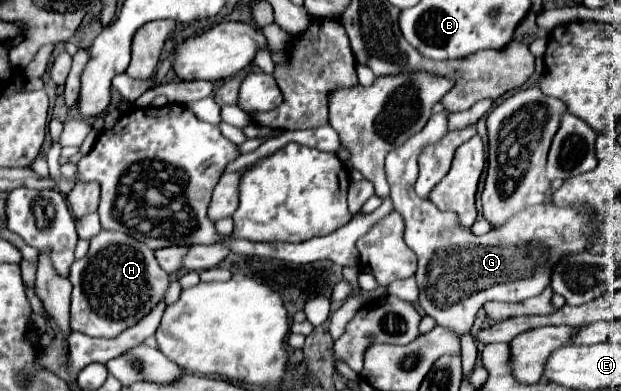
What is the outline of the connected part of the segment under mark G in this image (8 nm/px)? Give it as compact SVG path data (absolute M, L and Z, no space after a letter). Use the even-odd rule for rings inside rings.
M442 110L440 114L432 114L424 130L420 130L416 136L408 138L402 146L392 150L386 156L386 176L388 184L392 188L390 198L394 202L394 210L404 218L404 240L418 256L418 272L416 280L420 286L420 308L432 316L440 326L456 330L458 336L470 332L476 312L490 300L496 302L522 302L532 296L538 296L544 288L550 286L552 270L554 266L568 254L578 254L584 250L590 250L592 236L594 236L594 220L586 206L528 206L522 212L516 214L516 218L510 218L502 228L492 230L484 236L474 236L470 230L462 230L458 222L454 222L452 212L440 212L432 202L422 200L414 192L414 182L418 178L418 156L428 146L444 138L448 134L448 110Z

